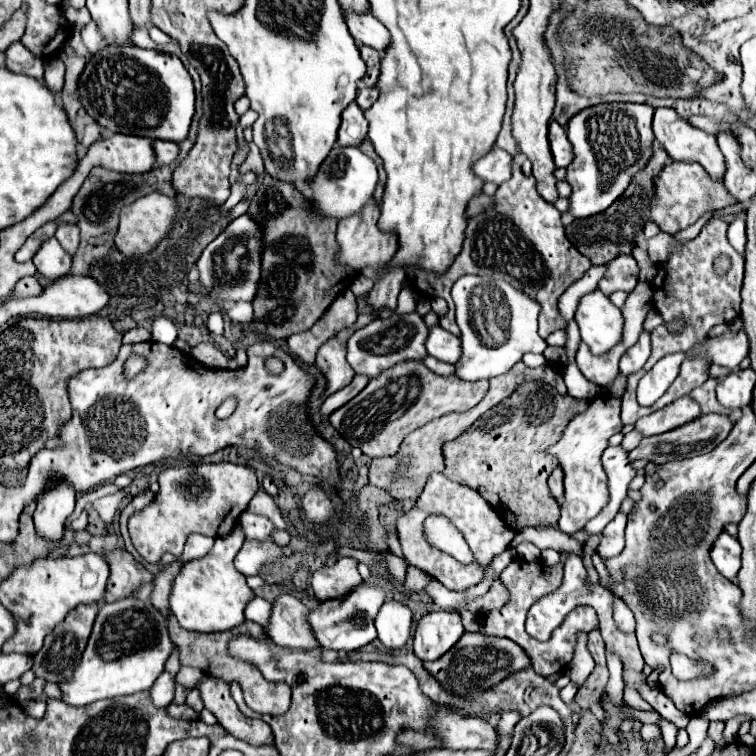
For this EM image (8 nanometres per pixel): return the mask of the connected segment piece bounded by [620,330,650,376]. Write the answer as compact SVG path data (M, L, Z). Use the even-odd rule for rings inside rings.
M642 330L638 342L622 354L622 358L620 358L620 372L628 376L628 374L640 370L646 364L648 356L650 356L650 332Z

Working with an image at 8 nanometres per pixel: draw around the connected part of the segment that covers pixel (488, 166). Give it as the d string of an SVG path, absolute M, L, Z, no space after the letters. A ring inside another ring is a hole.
M496 146L472 166L478 178L482 178L484 182L494 182L498 186L510 180L510 168L512 168L512 156Z

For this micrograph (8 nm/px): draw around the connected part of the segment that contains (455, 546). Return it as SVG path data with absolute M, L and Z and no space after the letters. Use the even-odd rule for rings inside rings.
M442 514L428 516L428 520L424 522L424 534L426 540L440 552L448 552L462 564L474 562L472 550L468 548L468 542L464 540L462 532L458 532L458 528L454 528L454 524L446 516Z

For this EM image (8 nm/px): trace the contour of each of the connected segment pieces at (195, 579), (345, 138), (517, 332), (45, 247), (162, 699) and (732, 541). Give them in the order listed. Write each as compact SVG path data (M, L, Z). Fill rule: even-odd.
M240 524L228 538L216 538L212 550L182 566L180 574L172 580L172 592L168 596L170 612L176 616L182 628L192 632L222 632L244 622L244 606L254 598L254 592L246 586L246 578L236 570L234 558L244 544Z
M352 102L342 112L342 124L338 130L338 142L342 146L358 146L368 134L368 122L364 118L364 112L356 102Z
M462 276L452 286L452 298L456 304L456 318L460 318L462 356L454 364L456 376L462 380L484 380L506 374L522 354L542 354L546 340L538 336L538 312L540 306L524 296L520 290L504 284L504 280L492 280L488 276Z
M56 238L44 240L44 244L38 248L38 252L32 258L38 272L42 276L46 276L48 280L66 276L70 272L70 260L72 260L72 256L60 246L60 242Z
M162 672L162 676L156 680L156 684L150 688L152 700L156 706L168 706L174 698L174 690L176 690L176 680L170 672Z
M722 532L712 546L712 562L716 564L718 572L732 582L736 580L736 572L740 570L740 556L742 548L738 538L730 536L728 532Z

